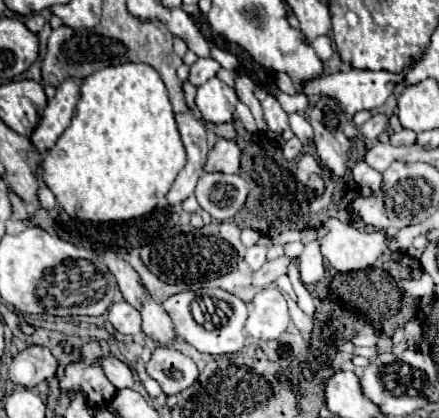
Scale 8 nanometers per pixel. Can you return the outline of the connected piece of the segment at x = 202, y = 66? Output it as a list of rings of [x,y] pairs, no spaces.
[[[198,58],[192,66],[190,66],[190,76],[188,80],[194,84],[194,86],[202,86],[208,78],[216,76],[220,64],[214,60],[214,58]]]

